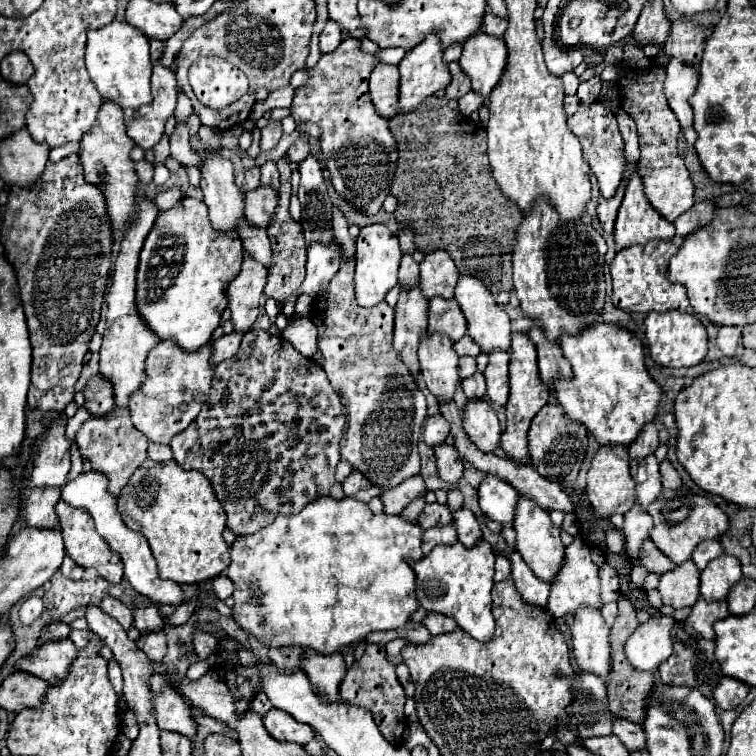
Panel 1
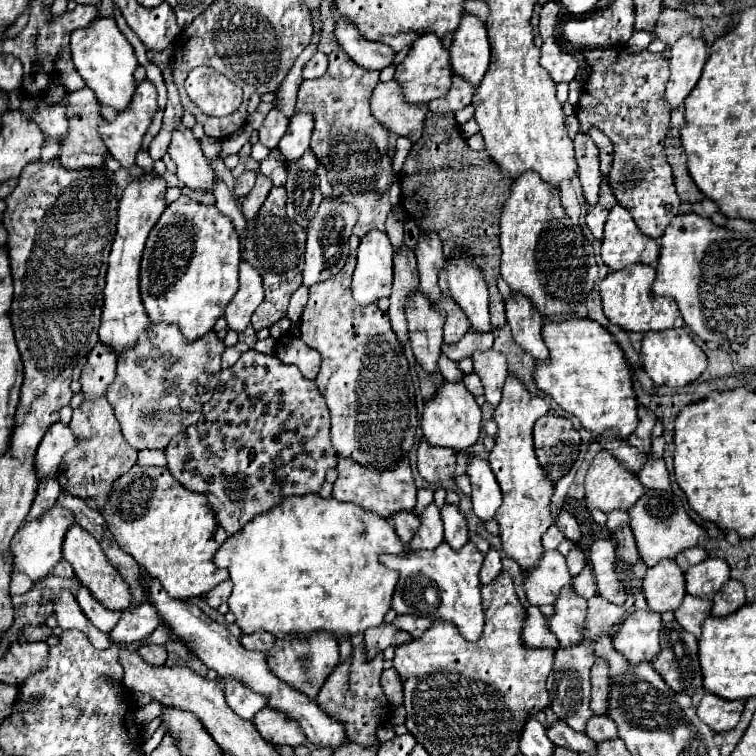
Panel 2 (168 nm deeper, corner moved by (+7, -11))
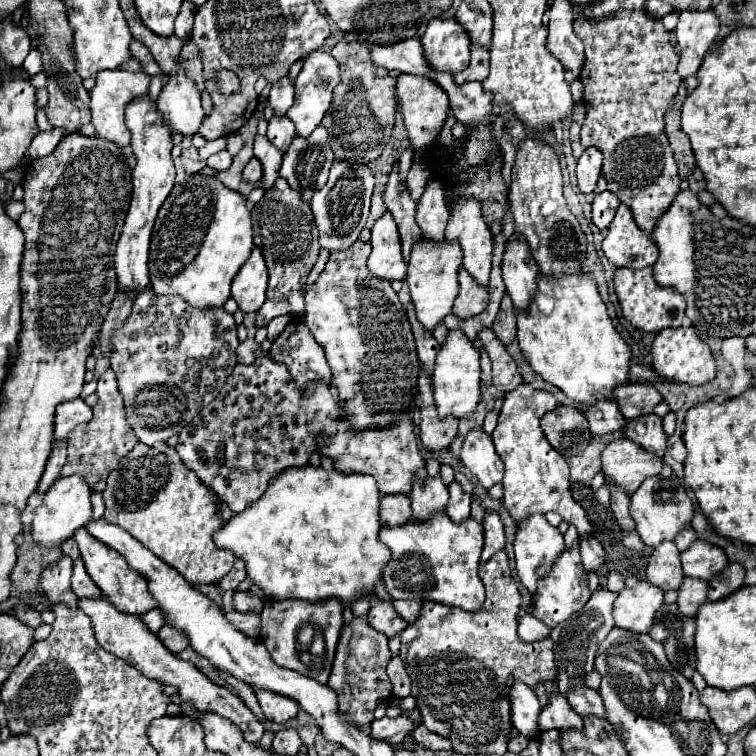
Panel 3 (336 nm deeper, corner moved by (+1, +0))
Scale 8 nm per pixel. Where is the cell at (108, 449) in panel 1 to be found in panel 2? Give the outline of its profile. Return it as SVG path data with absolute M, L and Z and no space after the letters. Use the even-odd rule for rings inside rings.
M100 397L92 403L86 401L78 409L74 409L70 429L78 437L78 443L72 451L64 455L64 461L58 471L60 487L70 495L78 495L80 499L92 497L96 501L98 511L102 511L104 503L108 501L112 483L120 475L128 473L128 469L136 463L136 449L132 449L132 445L128 445L128 441L122 437L120 423L106 397Z

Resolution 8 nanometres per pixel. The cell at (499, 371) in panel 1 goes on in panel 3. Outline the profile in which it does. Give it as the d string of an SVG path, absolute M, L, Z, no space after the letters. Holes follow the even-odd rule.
M490 328L478 332L478 338L492 360L492 384L502 392L512 392L514 388L518 388L524 380L518 374L516 362L512 360L512 356L504 348L504 344L496 340L496 336Z

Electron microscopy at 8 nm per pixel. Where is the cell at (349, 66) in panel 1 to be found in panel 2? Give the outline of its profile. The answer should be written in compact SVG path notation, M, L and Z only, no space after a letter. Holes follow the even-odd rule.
M342 49L332 51L328 61L328 71L320 79L302 81L298 91L296 111L308 111L314 117L310 147L324 163L328 181L336 195L346 191L376 191L378 195L384 195L384 191L388 191L388 187L396 181L396 173L392 171L392 159L388 155L388 131L372 117L368 105L380 73L364 71L364 67L352 63Z

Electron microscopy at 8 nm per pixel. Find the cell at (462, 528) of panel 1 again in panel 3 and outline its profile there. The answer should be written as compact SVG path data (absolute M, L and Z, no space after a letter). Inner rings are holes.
M452 482L448 486L450 490L450 500L448 500L448 506L446 506L446 514L454 520L454 522L462 522L470 516L470 500L472 496L466 494L458 482Z

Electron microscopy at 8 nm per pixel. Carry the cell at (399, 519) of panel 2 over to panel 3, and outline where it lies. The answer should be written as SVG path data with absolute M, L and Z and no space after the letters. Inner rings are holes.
M388 494L380 498L380 520L382 524L404 524L412 518L410 498L406 494Z

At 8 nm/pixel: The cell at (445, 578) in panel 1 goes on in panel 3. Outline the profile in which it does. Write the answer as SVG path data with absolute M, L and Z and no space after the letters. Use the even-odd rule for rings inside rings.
M436 512L430 520L408 520L402 526L384 526L380 540L392 550L392 560L382 570L382 582L396 600L432 600L476 612L484 604L484 584L478 578L478 562L484 546L484 528L474 518L454 524L446 512Z

